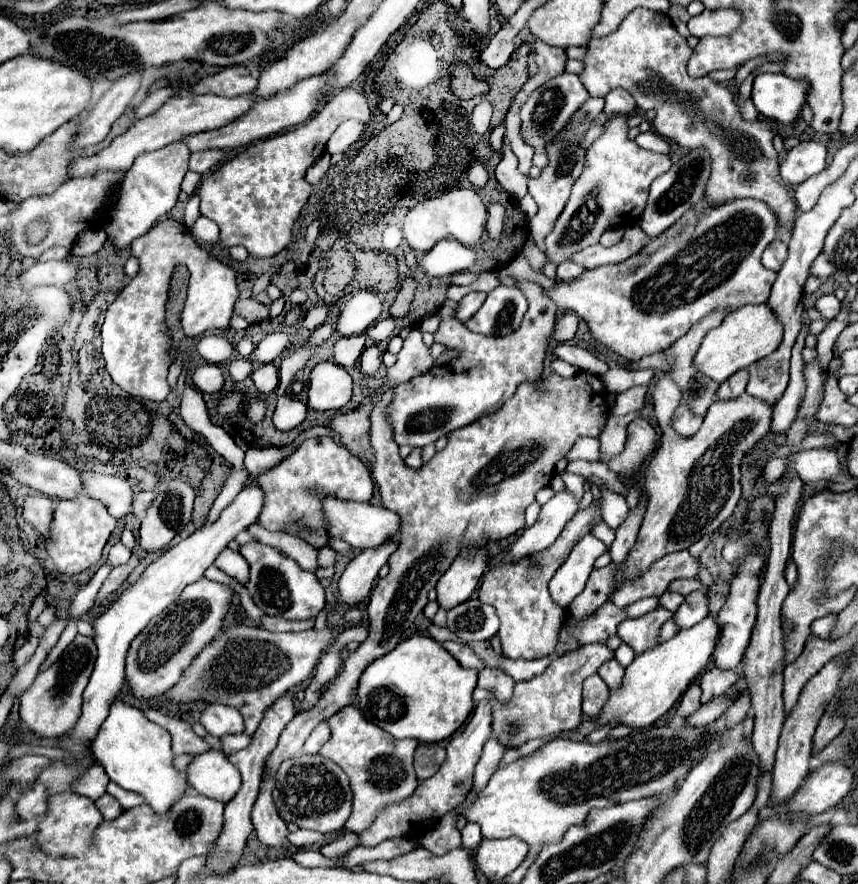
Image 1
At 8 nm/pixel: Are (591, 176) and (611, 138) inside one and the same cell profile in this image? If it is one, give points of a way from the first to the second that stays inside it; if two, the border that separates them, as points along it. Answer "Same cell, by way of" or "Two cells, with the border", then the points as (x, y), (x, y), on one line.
Same cell, by way of (600, 162)

